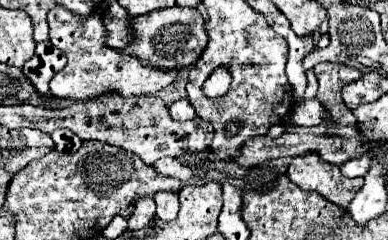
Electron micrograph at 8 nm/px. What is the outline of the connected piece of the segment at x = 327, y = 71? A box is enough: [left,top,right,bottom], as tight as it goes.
[314,64,362,126]

